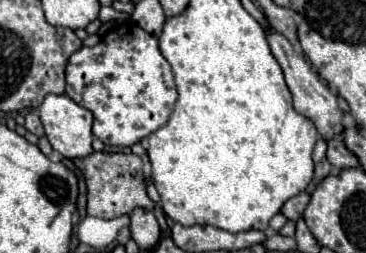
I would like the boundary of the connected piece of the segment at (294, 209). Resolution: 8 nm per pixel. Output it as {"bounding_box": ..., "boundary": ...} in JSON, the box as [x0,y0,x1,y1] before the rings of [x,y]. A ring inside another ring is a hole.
{"bounding_box":[280,192,310,222],"boundary":[[[302,192],[302,194],[298,194],[298,196],[290,198],[290,200],[286,200],[280,212],[282,212],[288,220],[294,220],[294,222],[296,222],[296,220],[302,216],[302,212],[304,212],[308,200],[310,200],[310,194],[308,194],[308,192]]]}

